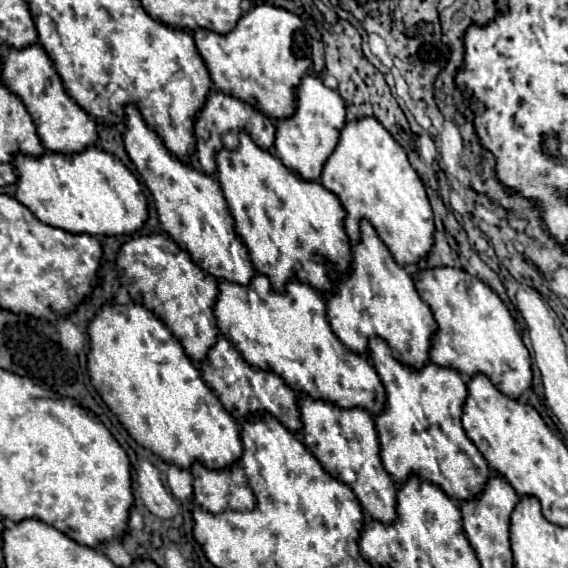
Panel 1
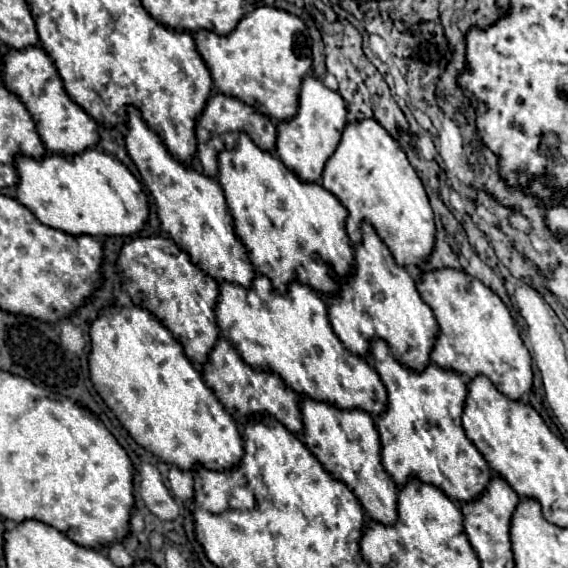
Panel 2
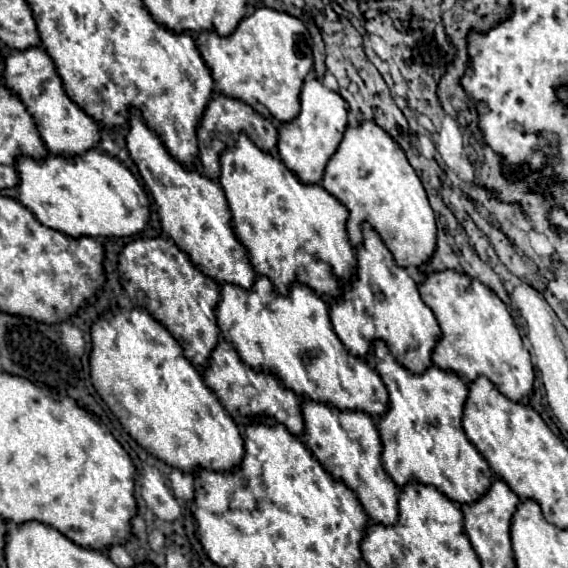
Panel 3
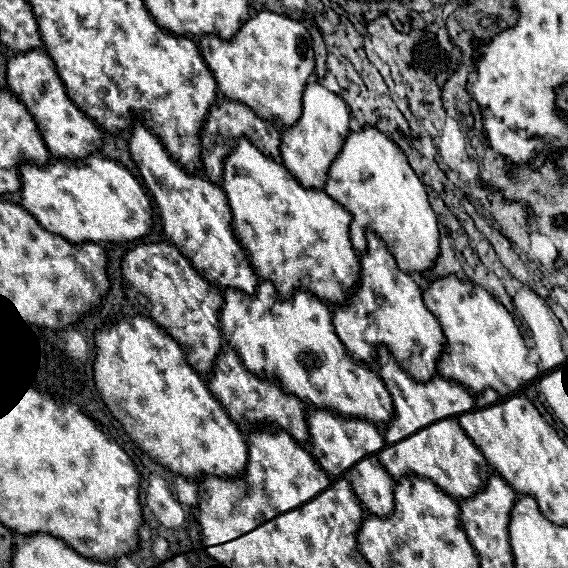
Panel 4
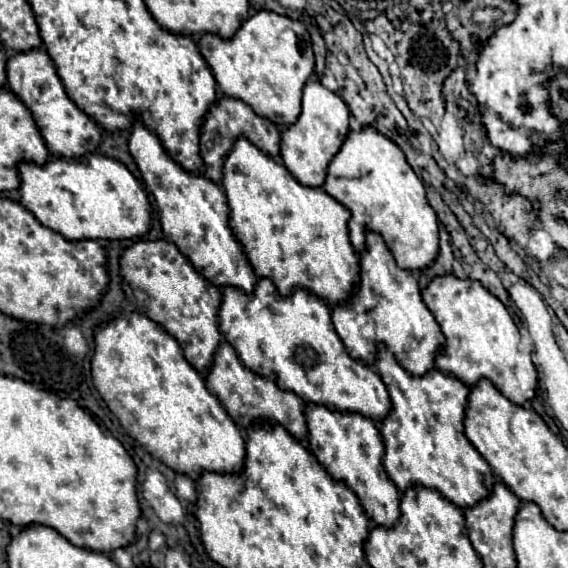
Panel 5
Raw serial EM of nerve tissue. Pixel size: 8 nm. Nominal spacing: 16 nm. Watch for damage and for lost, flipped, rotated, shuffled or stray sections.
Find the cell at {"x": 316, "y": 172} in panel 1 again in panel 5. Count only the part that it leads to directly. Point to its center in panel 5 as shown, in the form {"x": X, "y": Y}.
{"x": 307, "y": 147}

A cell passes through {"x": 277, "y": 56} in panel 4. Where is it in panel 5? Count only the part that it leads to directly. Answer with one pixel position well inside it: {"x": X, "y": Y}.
{"x": 269, "y": 61}

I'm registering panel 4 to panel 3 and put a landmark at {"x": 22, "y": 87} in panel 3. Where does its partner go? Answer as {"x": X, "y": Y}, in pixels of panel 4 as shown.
{"x": 23, "y": 89}

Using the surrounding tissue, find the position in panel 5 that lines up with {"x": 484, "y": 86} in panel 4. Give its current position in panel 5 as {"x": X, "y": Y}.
{"x": 481, "y": 81}

